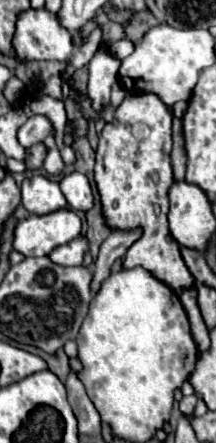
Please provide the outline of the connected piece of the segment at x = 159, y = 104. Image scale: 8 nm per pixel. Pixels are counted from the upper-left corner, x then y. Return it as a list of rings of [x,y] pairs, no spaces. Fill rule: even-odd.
[[[130,92],[122,100],[122,104],[114,112],[114,122],[106,124],[98,150],[96,150],[96,186],[100,192],[100,202],[102,202],[102,216],[106,218],[106,226],[112,230],[122,230],[126,228],[142,228],[142,236],[128,248],[128,252],[122,258],[122,268],[130,270],[134,266],[146,268],[154,278],[164,282],[168,288],[172,288],[176,294],[182,294],[184,290],[194,288],[196,280],[188,266],[184,264],[180,256],[178,242],[170,236],[168,232],[168,188],[174,182],[172,174],[172,164],[170,164],[170,152],[172,152],[172,120],[174,116],[170,114],[168,106],[156,96],[156,94],[146,94],[146,92]]]

